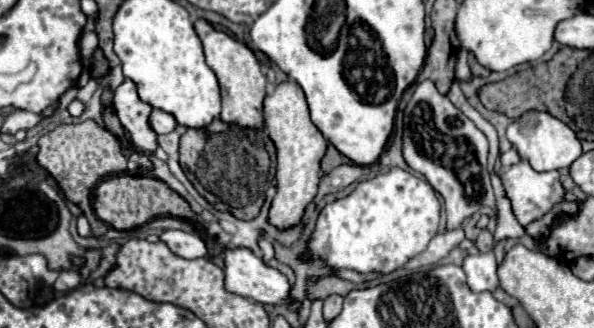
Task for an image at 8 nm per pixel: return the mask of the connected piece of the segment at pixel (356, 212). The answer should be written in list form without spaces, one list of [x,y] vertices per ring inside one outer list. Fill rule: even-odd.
[[[394,167],[388,173],[376,175],[370,181],[358,183],[352,195],[348,195],[346,199],[338,199],[322,209],[316,223],[316,231],[312,235],[310,253],[320,255],[322,259],[326,259],[328,265],[338,269],[354,269],[360,273],[370,273],[370,271],[390,273],[426,249],[430,239],[438,233],[438,219],[440,219],[440,203],[430,183],[416,177],[414,173]]]

